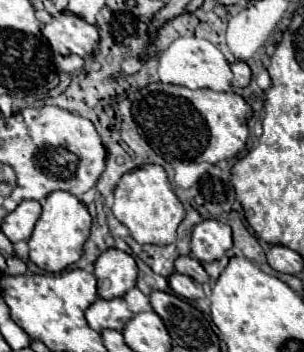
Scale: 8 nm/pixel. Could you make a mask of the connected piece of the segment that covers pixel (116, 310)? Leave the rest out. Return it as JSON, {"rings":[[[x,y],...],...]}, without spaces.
{"rings":[[[97,298],[85,312],[87,324],[95,332],[101,332],[103,328],[123,330],[123,326],[129,322],[131,316],[133,312],[127,308],[127,302],[123,298],[111,298],[111,300]]]}

